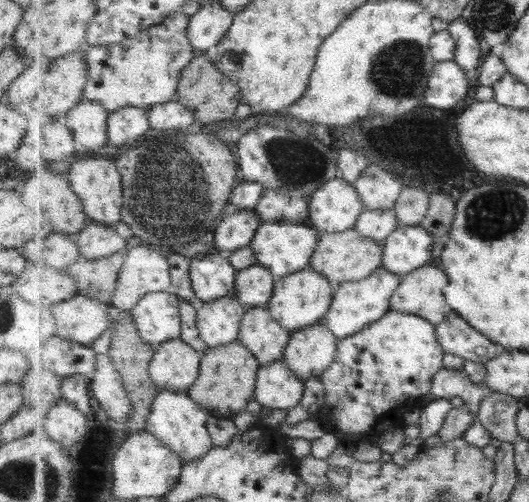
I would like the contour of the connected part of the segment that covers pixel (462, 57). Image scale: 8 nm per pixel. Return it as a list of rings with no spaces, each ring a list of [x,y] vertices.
[[[460,17],[448,26],[448,30],[457,42],[454,60],[467,74],[475,72],[481,63],[481,47],[471,20],[465,21]]]

